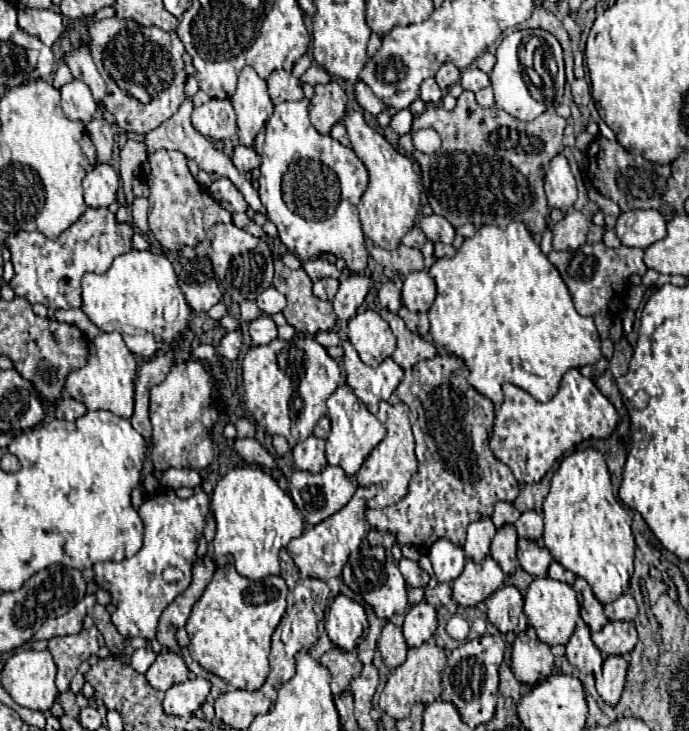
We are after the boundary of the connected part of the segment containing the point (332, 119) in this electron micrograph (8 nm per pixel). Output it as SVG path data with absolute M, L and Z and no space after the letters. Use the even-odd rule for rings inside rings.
M332 81L328 85L316 85L314 97L310 99L310 121L314 123L316 131L328 135L332 125L344 117L346 111L346 93L344 89Z

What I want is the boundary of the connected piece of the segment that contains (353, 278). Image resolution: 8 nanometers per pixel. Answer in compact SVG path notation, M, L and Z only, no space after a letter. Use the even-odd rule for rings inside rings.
M350 273L340 283L340 289L338 289L336 297L332 299L332 307L334 307L334 313L338 315L338 319L346 321L346 319L354 317L356 309L364 303L364 297L370 287L372 287L372 277L368 277L366 273Z

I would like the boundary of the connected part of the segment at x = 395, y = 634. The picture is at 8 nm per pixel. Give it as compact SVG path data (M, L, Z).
M388 621L382 629L378 649L380 649L382 659L388 665L388 669L398 667L406 659L406 651L408 651L408 645L406 645L404 635L402 635L402 627Z

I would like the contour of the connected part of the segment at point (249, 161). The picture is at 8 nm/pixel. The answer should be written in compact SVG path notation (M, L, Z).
M236 145L234 147L234 155L232 155L232 161L236 165L236 169L244 175L244 173L250 173L252 169L260 167L262 165L262 157L254 151L254 147L246 147L246 145Z

